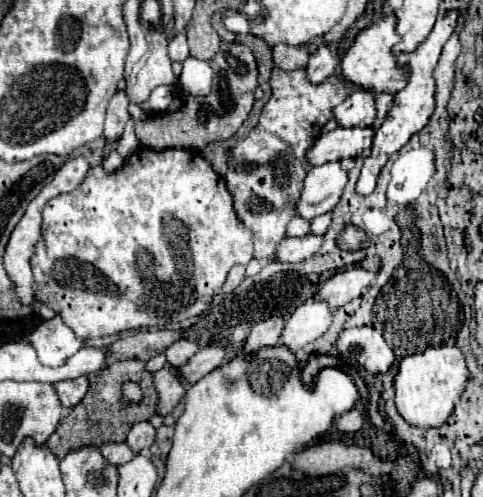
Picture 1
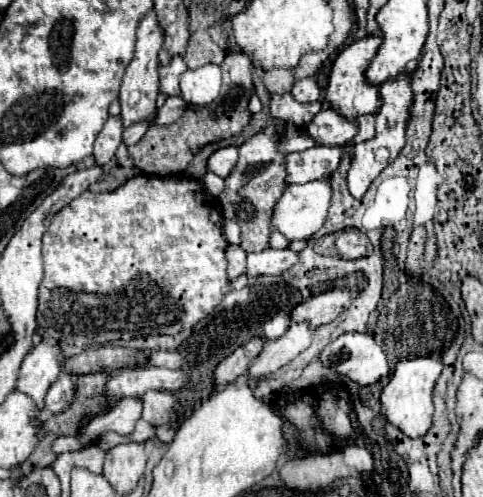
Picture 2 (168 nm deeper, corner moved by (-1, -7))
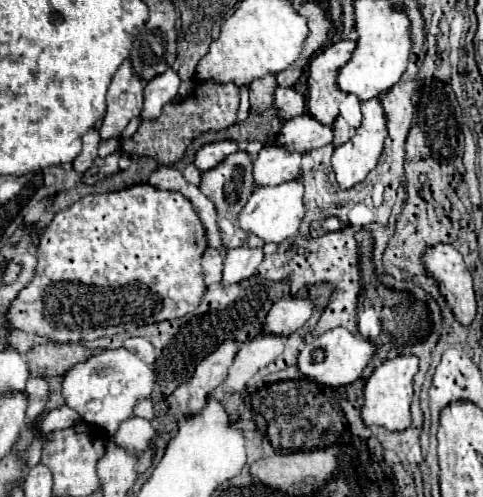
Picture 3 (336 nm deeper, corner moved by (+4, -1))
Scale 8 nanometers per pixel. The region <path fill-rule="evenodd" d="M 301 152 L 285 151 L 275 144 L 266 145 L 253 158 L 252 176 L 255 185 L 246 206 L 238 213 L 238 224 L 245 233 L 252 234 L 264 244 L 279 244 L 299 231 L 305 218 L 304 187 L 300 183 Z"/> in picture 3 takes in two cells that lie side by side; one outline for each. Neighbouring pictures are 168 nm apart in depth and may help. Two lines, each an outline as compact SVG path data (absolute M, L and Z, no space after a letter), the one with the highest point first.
M275 144L262 147L253 158L252 176L255 188L299 180L302 157L301 152L285 151L285 148Z
M296 179L276 186L255 188L248 198L246 206L242 207L238 213L238 224L245 233L260 238L264 244L282 243L295 235L303 224L306 214L303 197L304 187L300 180Z

